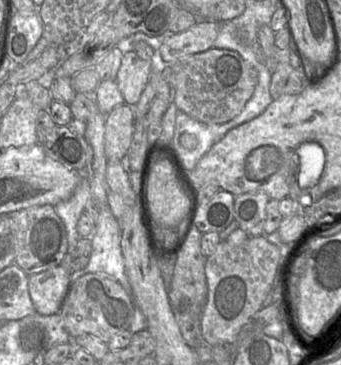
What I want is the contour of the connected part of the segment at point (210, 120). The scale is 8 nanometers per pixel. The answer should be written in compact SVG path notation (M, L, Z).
M210 48L207 51L178 59L169 65L175 79L175 99L178 110L207 124L223 124L236 117L252 97L258 73L238 52L227 49Z

